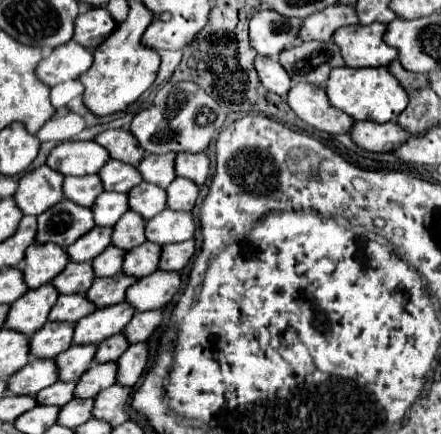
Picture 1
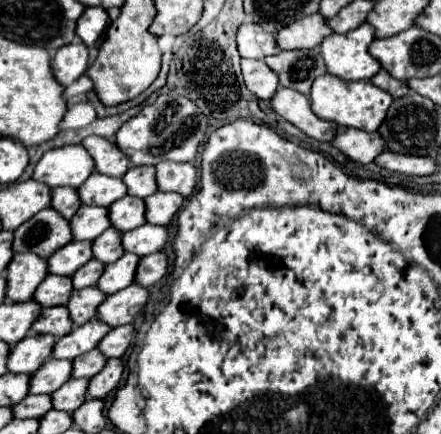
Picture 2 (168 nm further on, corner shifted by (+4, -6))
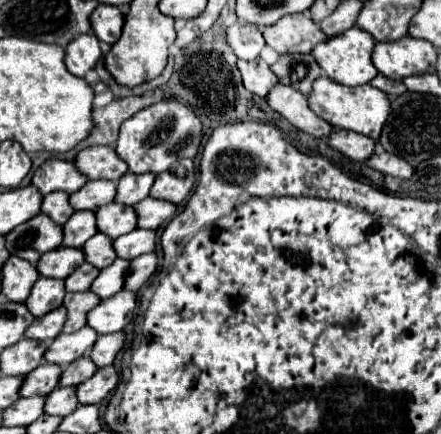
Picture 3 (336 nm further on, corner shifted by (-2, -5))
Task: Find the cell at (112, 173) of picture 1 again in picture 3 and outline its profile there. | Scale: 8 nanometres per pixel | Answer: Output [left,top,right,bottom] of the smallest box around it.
[70,182,114,210]

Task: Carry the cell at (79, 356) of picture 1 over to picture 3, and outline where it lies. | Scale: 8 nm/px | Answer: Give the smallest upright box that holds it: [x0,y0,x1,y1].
[20,362,62,396]

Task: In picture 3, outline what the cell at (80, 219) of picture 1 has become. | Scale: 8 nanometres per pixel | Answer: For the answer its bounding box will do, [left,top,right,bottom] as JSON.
[6,214,62,264]

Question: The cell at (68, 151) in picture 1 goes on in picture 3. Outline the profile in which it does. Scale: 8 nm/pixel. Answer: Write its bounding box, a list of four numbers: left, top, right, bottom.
[32,158,88,194]

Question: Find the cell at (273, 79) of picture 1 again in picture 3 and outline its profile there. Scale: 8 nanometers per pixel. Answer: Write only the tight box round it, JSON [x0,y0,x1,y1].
[238,58,278,96]

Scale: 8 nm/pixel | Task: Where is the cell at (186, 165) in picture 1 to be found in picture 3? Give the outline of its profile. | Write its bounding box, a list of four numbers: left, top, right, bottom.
[150,158,196,204]

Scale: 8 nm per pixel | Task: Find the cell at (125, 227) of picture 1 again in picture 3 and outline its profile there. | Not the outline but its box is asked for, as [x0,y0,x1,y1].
[82,232,118,270]

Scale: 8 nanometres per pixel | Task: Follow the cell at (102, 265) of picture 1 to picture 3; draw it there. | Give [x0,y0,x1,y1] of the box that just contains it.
[66,262,100,292]

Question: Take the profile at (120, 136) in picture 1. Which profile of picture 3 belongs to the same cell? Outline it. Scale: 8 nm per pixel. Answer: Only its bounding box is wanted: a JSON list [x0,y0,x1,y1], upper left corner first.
[80,146,128,182]

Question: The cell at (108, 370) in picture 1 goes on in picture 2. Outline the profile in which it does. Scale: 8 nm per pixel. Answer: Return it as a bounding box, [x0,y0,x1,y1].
[52,379,88,413]

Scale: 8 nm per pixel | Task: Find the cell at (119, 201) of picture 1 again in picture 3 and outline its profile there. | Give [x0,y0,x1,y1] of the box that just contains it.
[62,210,98,248]

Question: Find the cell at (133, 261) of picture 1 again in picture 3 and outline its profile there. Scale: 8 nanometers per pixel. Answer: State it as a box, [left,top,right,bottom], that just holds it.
[90,258,130,300]

